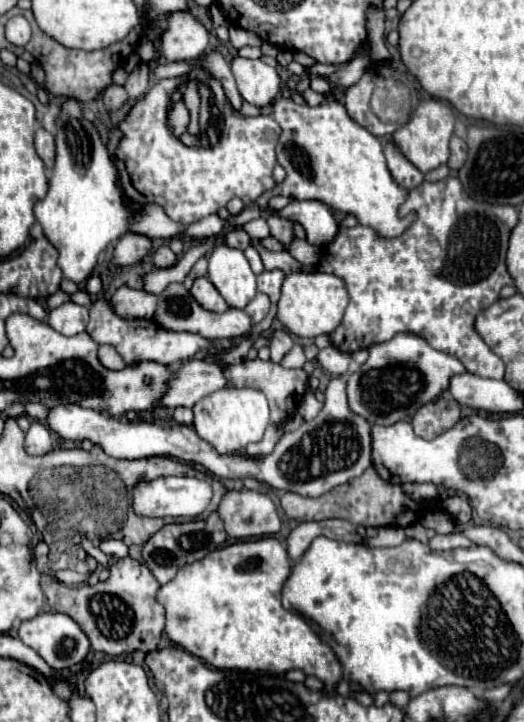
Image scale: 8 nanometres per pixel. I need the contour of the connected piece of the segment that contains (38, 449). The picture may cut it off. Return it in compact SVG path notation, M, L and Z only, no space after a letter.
M35 420L35 422L31 424L31 428L29 428L29 432L27 432L25 450L27 450L31 456L43 456L43 454L47 454L51 448L53 448L53 444L51 444L51 436L49 436L47 426Z

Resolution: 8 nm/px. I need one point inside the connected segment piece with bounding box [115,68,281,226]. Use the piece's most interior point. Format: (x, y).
(190, 183)

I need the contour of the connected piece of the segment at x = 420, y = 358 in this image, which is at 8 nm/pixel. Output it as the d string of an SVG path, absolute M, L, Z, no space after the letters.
M397 334L389 342L373 344L367 362L347 378L347 402L351 412L363 416L371 426L391 426L411 416L429 402L435 402L455 374L463 374L465 366L451 354L433 350L423 338Z

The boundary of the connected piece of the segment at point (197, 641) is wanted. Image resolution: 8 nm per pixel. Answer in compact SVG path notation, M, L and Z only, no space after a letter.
M277 538L237 542L183 566L157 594L169 616L167 634L171 642L219 670L285 674L299 668L323 680L323 692L335 696L335 686L341 680L341 664L335 652L313 632L303 616L281 606L281 590L289 574L291 562Z

